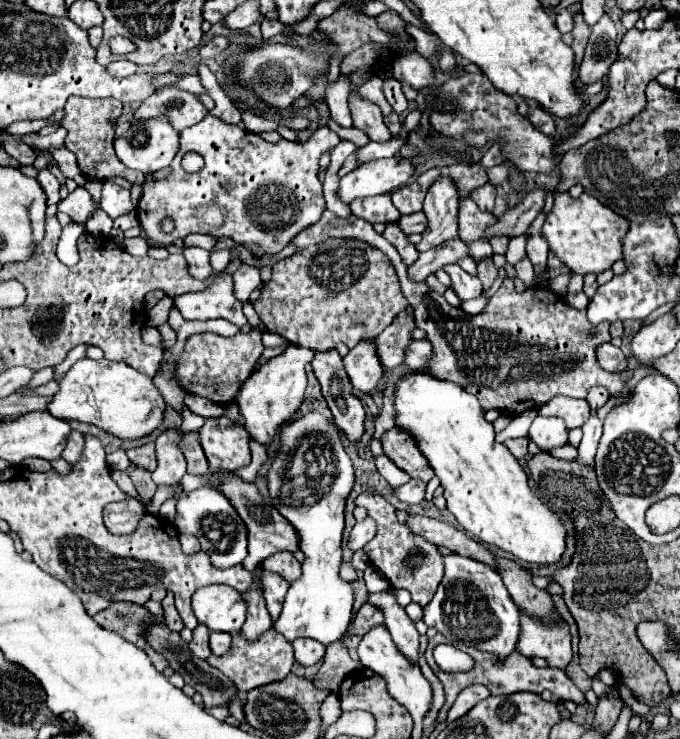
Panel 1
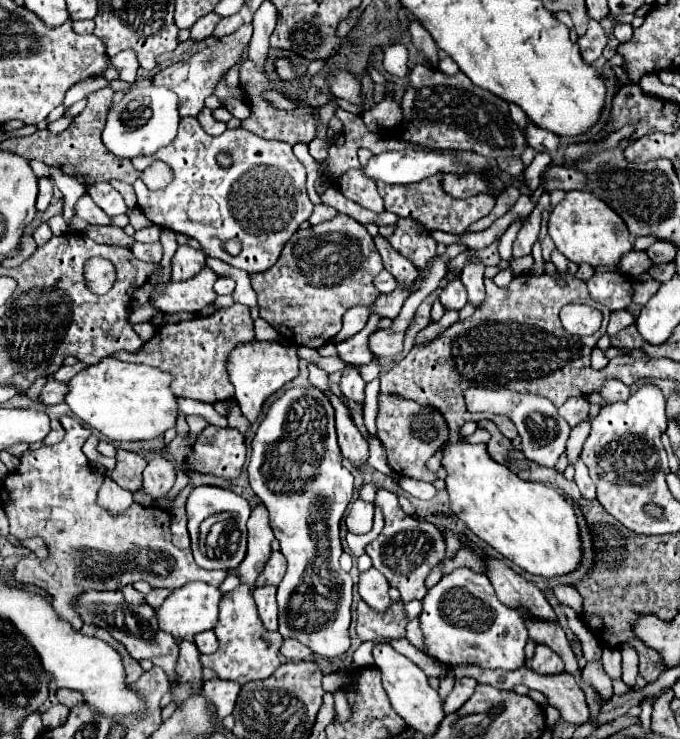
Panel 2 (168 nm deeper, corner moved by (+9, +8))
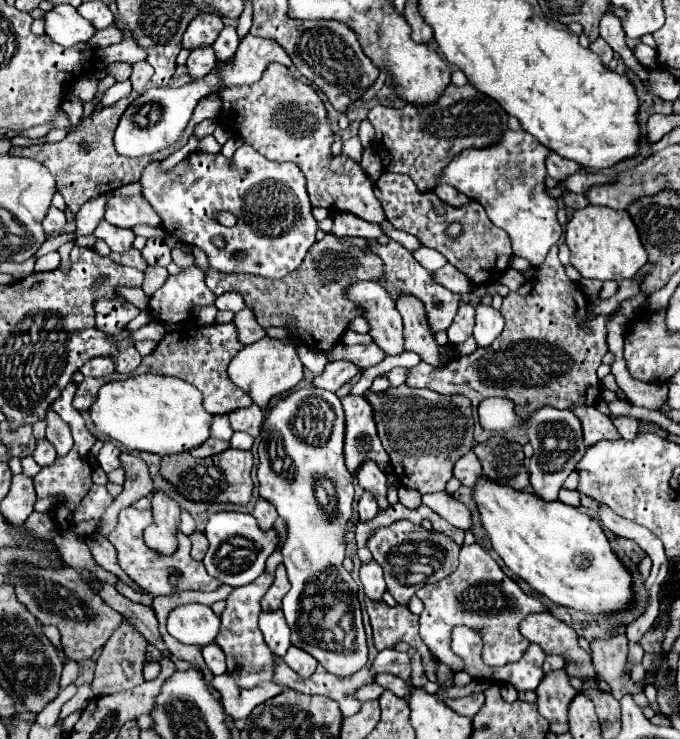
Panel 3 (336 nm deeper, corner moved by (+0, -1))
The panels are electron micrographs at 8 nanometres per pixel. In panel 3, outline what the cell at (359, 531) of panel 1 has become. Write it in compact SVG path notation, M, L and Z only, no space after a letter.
M364 492L362 498L358 500L358 514L360 514L360 522L370 522L378 512L378 504L374 500L374 496L370 492Z

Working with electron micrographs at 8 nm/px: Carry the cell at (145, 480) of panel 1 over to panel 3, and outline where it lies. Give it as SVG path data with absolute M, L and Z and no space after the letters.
M124 452L120 454L120 460L122 460L122 468L126 470L126 480L124 480L124 490L122 494L108 506L106 514L104 514L104 528L102 528L102 536L106 536L112 528L114 528L114 520L110 518L116 518L118 512L126 506L132 506L138 498L142 496L148 496L154 488L154 482L150 478L150 470L146 466L144 460L140 460L138 456L130 454L130 452Z

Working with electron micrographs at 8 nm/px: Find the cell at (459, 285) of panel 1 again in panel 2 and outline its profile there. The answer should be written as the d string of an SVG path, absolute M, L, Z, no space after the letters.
M459 279L451 281L439 295L439 301L445 311L461 311L467 305L467 291Z

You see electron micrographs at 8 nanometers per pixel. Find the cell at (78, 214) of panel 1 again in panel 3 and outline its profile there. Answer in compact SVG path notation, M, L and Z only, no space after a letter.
M100 220L98 228L94 230L94 236L102 238L110 246L110 250L114 250L114 252L126 252L132 246L132 242L134 242L132 230L116 228L110 222L106 222L106 220Z

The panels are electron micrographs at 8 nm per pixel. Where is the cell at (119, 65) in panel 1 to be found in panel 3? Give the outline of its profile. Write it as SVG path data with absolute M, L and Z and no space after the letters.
M142 60L142 62L134 62L134 64L132 64L130 82L132 82L132 88L134 88L136 94L142 94L142 92L144 92L144 88L146 88L146 84L150 82L152 74L154 74L154 68L152 68L148 62Z

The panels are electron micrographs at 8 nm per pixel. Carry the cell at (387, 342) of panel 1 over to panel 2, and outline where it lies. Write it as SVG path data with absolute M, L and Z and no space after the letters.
M373 315L373 317L369 319L369 323L365 325L365 329L361 329L357 335L349 337L347 341L337 343L337 345L335 345L337 355L339 355L343 361L347 361L347 363L357 363L357 365L369 363L369 361L373 359L373 355L371 355L371 351L367 349L367 337L369 337L373 331L377 331L379 319L381 319L381 317Z

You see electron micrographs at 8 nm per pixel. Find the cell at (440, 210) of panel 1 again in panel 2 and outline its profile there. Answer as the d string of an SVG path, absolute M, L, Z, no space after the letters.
M399 219L395 223L395 231L385 239L391 243L395 251L407 257L415 265L415 269L421 273L437 253L435 253L435 241L427 235L419 235L417 233L419 229L423 227L415 225L415 221Z

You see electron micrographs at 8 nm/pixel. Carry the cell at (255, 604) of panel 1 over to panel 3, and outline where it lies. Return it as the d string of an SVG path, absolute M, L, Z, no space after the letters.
M258 498L256 504L254 504L254 510L252 510L252 516L258 520L258 526L260 530L270 530L278 518L276 510L272 508L270 502L266 502L264 498Z

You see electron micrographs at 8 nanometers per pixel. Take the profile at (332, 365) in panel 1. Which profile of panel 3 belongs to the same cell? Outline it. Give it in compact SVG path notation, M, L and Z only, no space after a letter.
M364 462L364 466L360 466L360 470L356 470L356 480L364 490L374 494L380 508L388 506L388 500L386 500L386 476L376 466L376 462Z

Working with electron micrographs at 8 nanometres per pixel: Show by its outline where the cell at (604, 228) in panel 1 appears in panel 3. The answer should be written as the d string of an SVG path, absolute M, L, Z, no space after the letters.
M592 204L584 210L576 210L572 220L566 224L566 244L572 254L570 264L584 278L620 282L624 278L634 278L634 274L648 262L638 230L626 210L612 210Z

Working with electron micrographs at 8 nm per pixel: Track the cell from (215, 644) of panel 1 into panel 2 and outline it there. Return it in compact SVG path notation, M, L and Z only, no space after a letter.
M203 631L203 633L195 635L195 645L197 645L199 653L203 653L203 655L215 653L217 651L217 637L213 631Z

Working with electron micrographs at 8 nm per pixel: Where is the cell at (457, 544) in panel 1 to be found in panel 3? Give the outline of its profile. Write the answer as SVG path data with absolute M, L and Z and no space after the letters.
M550 612L530 614L524 624L520 624L520 634L530 642L536 642L546 654L562 656L568 662L568 676L596 678L590 656L578 646L578 634L574 628L560 622Z

